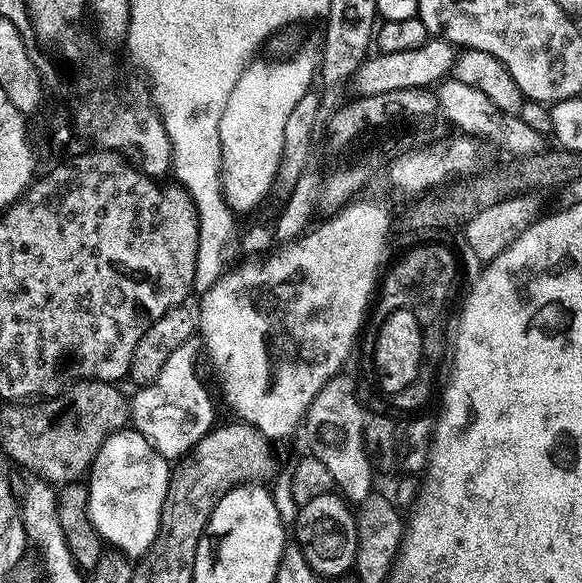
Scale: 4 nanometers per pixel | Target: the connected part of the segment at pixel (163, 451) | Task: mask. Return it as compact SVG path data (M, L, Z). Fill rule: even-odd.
M196 340L183 343L183 347L178 347L168 357L167 364L163 367L163 371L159 371L157 378L150 385L140 386L136 390L137 394L129 401L132 428L143 434L151 443L151 447L155 447L155 451L159 451L159 455L163 455L166 459L184 457L186 453L194 449L199 443L199 439L203 439L209 434L210 429L215 425L213 401L209 398L209 393L205 390L200 375L197 374L197 353L199 357L199 345Z

